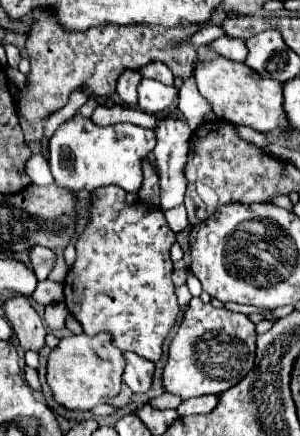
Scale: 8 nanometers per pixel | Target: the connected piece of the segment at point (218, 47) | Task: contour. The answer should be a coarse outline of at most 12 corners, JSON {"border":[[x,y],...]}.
{"border":[[229,36],[215,38],[209,46],[233,62],[245,60],[245,42]]}

